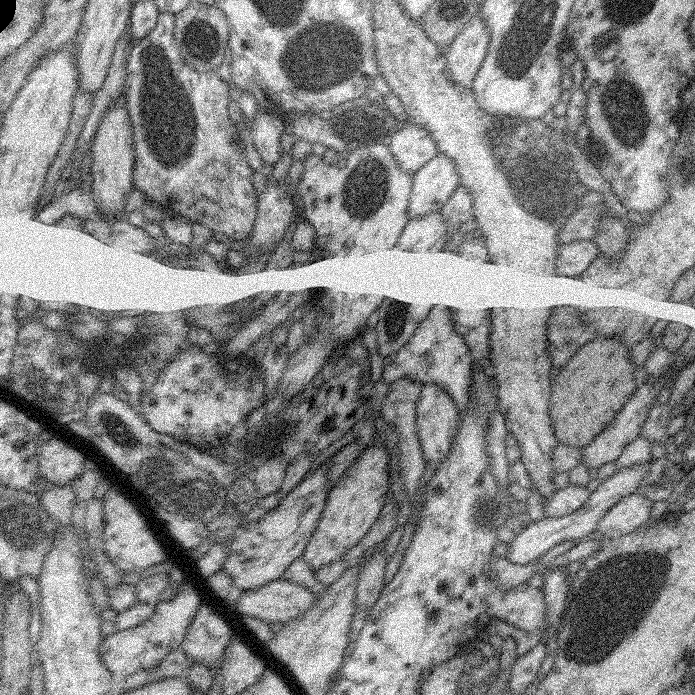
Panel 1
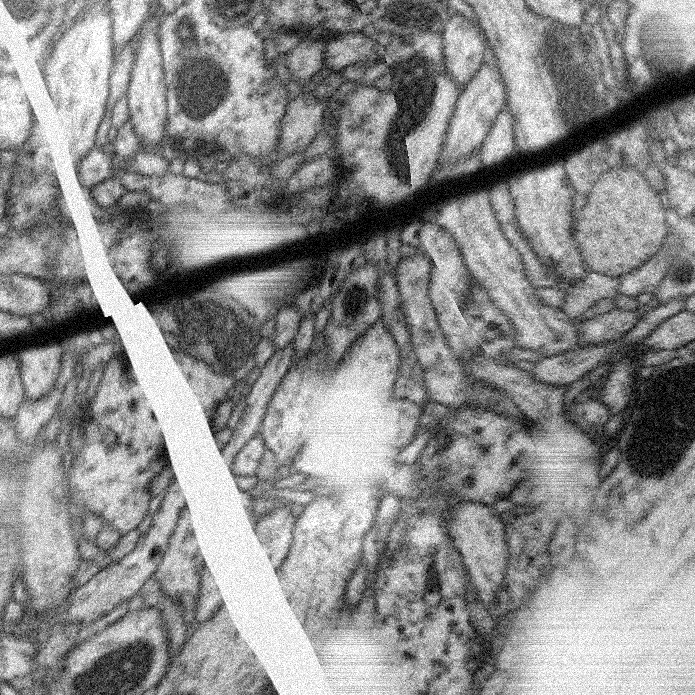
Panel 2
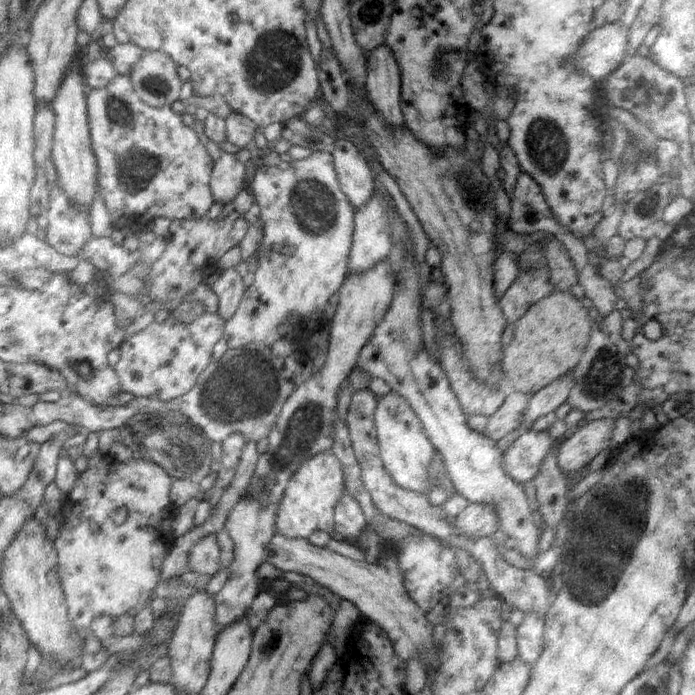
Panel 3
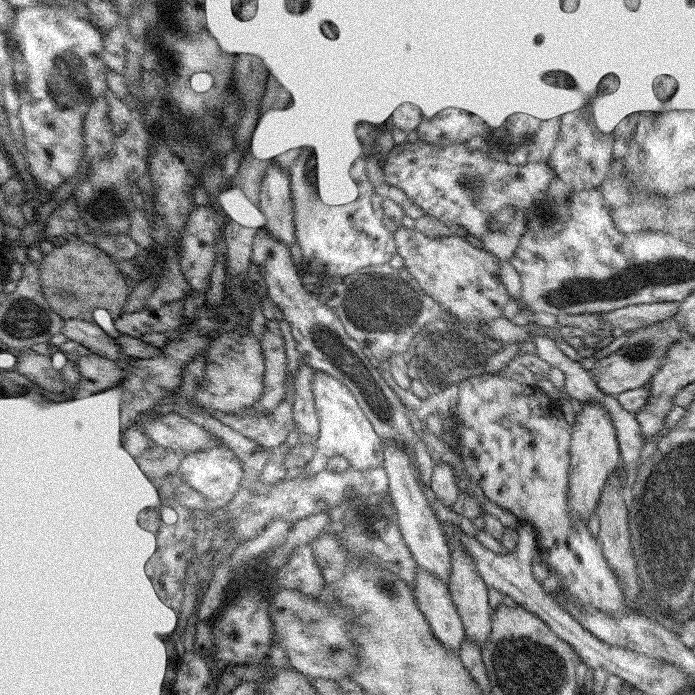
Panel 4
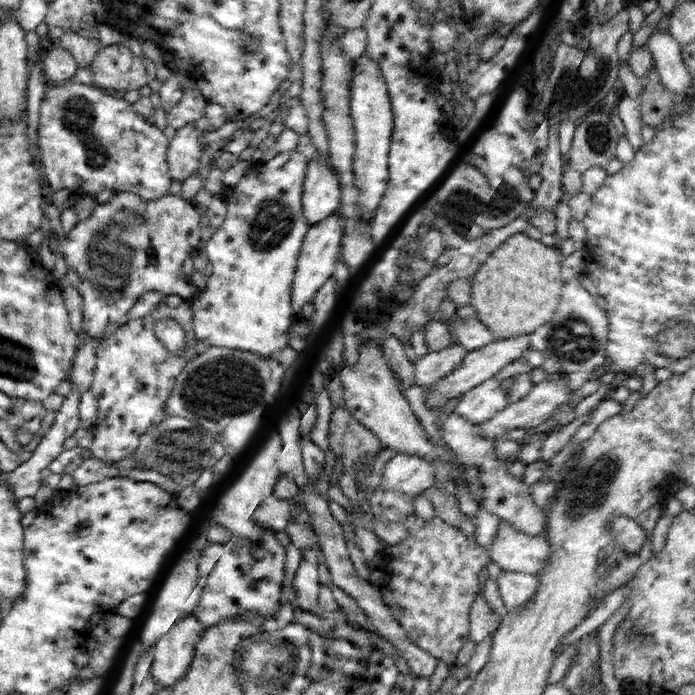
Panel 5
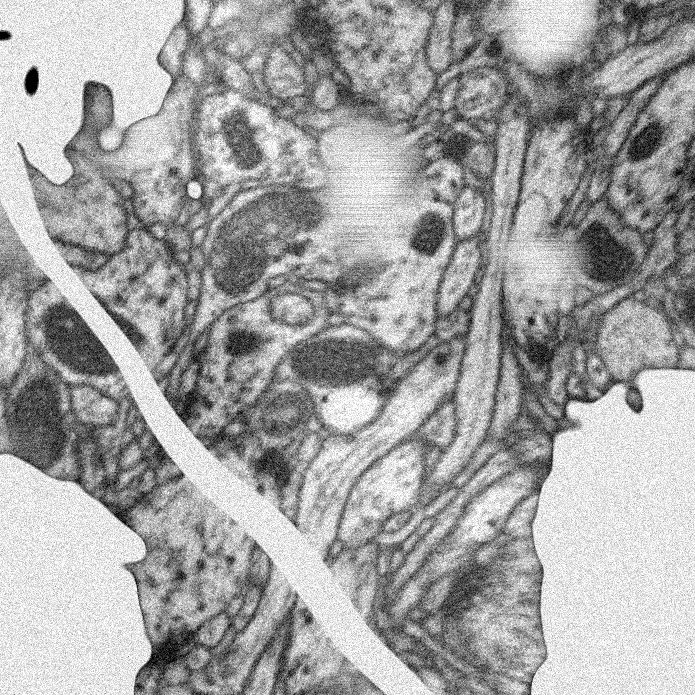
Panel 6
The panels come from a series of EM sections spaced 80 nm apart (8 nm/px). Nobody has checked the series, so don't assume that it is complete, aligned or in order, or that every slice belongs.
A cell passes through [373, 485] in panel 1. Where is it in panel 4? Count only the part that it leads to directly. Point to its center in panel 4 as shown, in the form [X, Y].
[343, 427]

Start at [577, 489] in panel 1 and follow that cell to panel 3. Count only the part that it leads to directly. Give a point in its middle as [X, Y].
[523, 458]

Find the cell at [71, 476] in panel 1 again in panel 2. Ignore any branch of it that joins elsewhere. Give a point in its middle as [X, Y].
[41, 365]

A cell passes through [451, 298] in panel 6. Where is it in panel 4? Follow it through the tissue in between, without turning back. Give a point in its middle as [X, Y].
[273, 193]

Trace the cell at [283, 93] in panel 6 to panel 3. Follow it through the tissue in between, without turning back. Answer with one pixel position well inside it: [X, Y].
[155, 80]

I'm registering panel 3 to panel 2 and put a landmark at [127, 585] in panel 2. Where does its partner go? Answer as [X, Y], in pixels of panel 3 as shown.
[142, 661]

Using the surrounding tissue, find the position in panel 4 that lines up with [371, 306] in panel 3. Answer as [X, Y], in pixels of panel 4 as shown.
[263, 252]

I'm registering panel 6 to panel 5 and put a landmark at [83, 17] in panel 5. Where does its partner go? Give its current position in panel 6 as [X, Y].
[245, 24]

